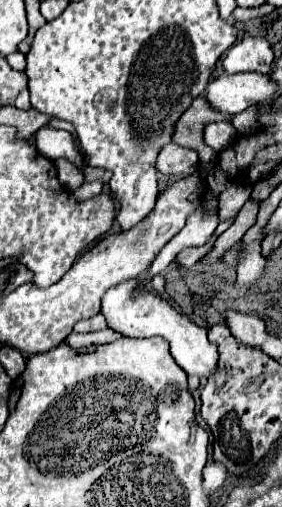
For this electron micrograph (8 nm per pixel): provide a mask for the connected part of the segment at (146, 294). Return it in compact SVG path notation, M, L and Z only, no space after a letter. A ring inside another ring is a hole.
M128 283L118 285L118 287L108 289L108 293L104 295L102 313L108 321L108 327L114 329L114 331L120 331L126 337L154 337L154 335L160 335L170 343L170 353L172 353L174 361L188 375L196 375L202 381L208 379L210 375L214 375L218 371L218 347L208 341L208 329L196 325L190 317L176 311L172 305L168 305L152 289L142 289L138 295L134 295L134 287L136 285L132 285L128 289Z

